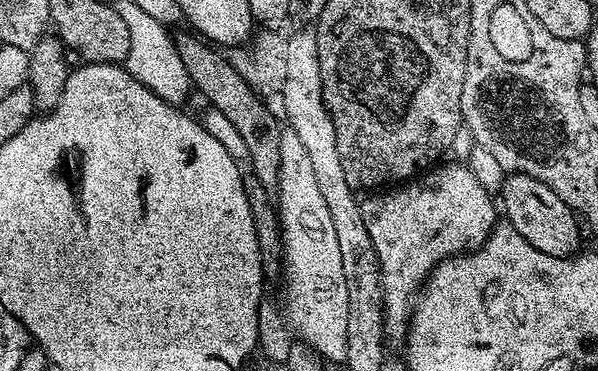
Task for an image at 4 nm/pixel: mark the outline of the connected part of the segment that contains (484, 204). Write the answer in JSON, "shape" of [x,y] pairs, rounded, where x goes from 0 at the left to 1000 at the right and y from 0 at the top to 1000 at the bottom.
{"shape":[[[766,434],[758,437],[741,437],[677,499],[659,499],[651,509],[634,512],[614,534],[620,534],[619,539],[605,547],[609,606],[615,606],[615,628],[622,636],[622,660],[629,660],[629,693],[639,728],[640,844],[645,849],[645,898],[654,916],[666,914],[671,903],[674,911],[681,900],[689,809],[701,792],[726,717],[754,698],[758,687],[784,682],[804,666],[829,609],[829,547],[823,526],[796,488],[796,477],[779,445]]]}

